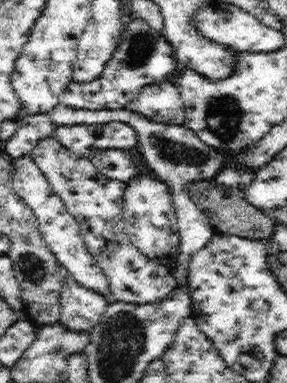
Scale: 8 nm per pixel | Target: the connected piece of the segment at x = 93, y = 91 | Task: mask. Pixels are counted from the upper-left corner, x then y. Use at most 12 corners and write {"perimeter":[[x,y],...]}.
{"perimeter":[[133,16],[104,75],[72,81],[60,104],[125,109],[180,65],[164,35]]}

